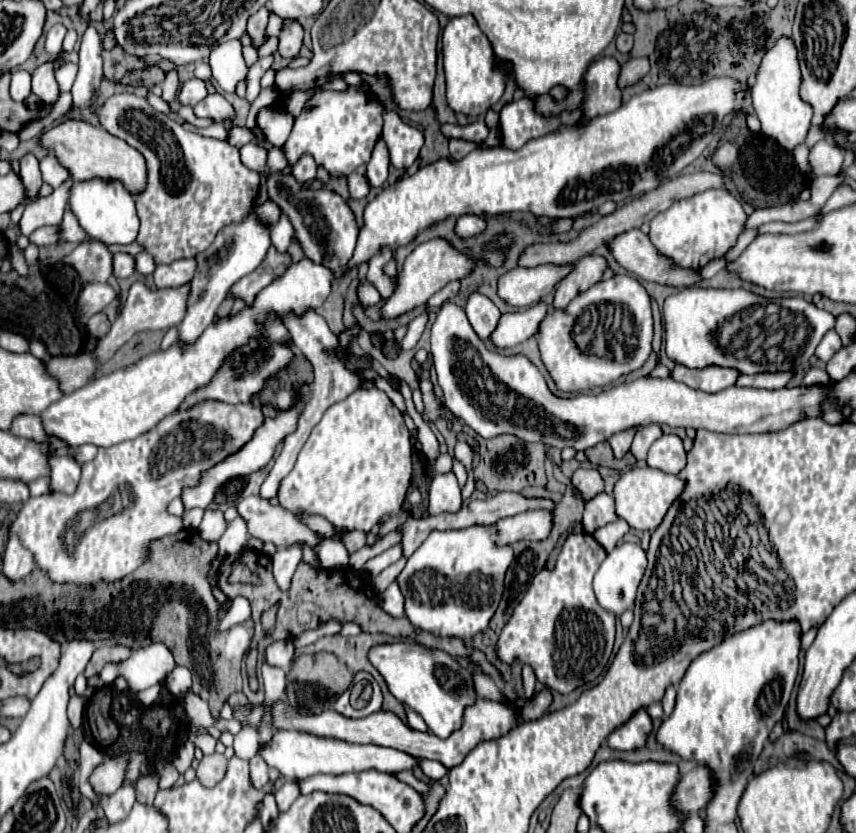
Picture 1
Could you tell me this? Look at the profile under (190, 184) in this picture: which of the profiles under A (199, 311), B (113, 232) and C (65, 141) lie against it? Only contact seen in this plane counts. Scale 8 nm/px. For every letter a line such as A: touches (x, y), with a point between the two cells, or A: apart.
A: touches (224, 227)
B: touches (137, 215)
C: touches (135, 149)

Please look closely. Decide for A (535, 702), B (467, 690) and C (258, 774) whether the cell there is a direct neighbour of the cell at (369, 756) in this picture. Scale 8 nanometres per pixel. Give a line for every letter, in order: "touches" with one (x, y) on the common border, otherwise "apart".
A: touches (349, 742)
B: apart
C: touches (265, 761)

